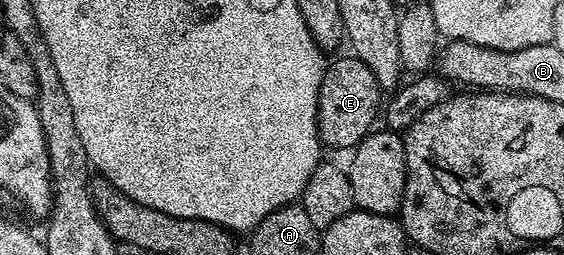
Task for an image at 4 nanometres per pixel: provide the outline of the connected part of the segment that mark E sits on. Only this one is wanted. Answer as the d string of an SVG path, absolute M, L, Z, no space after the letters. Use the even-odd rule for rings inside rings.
M347 54L342 56L338 61L331 63L327 67L324 74L324 82L320 86L320 94L318 95L318 135L322 137L323 145L334 148L347 148L353 150L363 138L370 135L375 127L374 119L379 119L380 105L384 100L384 89L376 82L376 74L372 74L372 70L368 70L368 66L357 56Z

